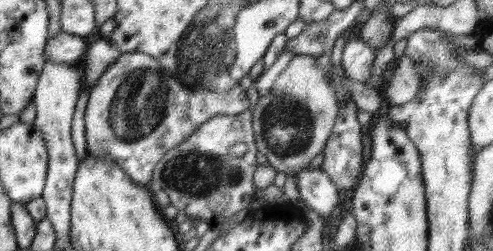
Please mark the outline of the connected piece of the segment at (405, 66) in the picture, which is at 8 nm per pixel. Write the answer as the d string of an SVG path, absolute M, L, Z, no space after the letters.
M401 55L394 62L395 70L391 75L391 81L382 94L389 106L401 106L408 103L417 95L421 80L416 70L417 62L407 55Z

